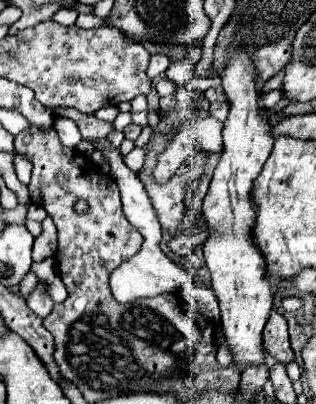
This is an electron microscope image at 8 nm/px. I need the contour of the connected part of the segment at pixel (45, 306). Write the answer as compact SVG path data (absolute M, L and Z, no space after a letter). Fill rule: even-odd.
M37 285L37 289L27 297L27 307L29 307L33 313L37 313L41 319L45 319L45 317L51 313L53 301L51 301L51 297L45 293L43 285Z

